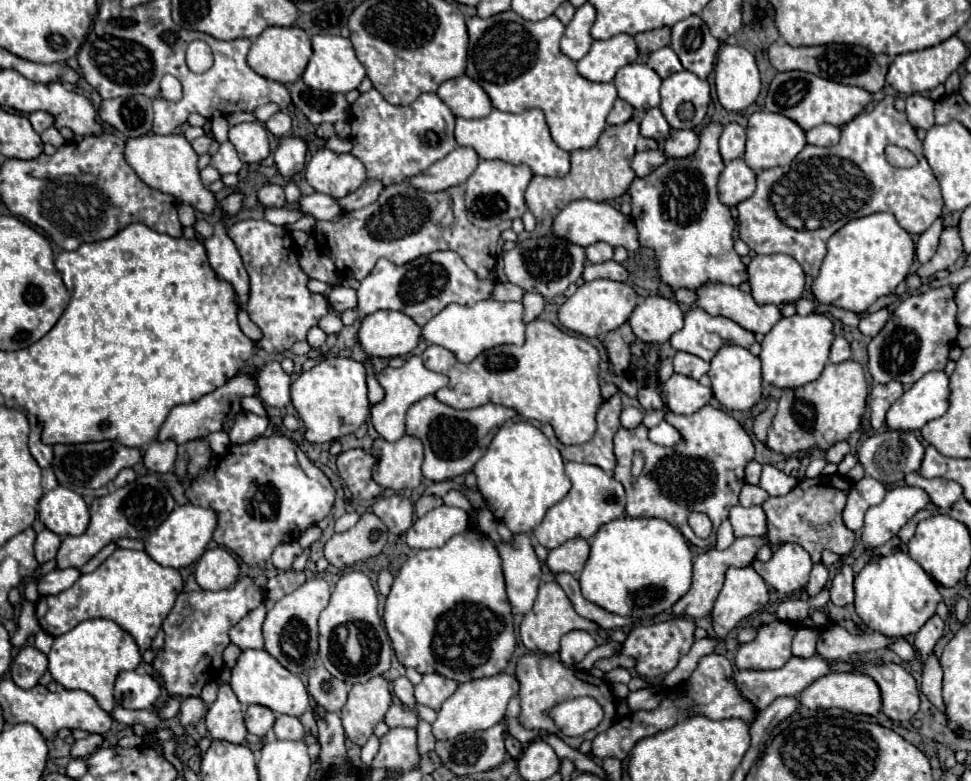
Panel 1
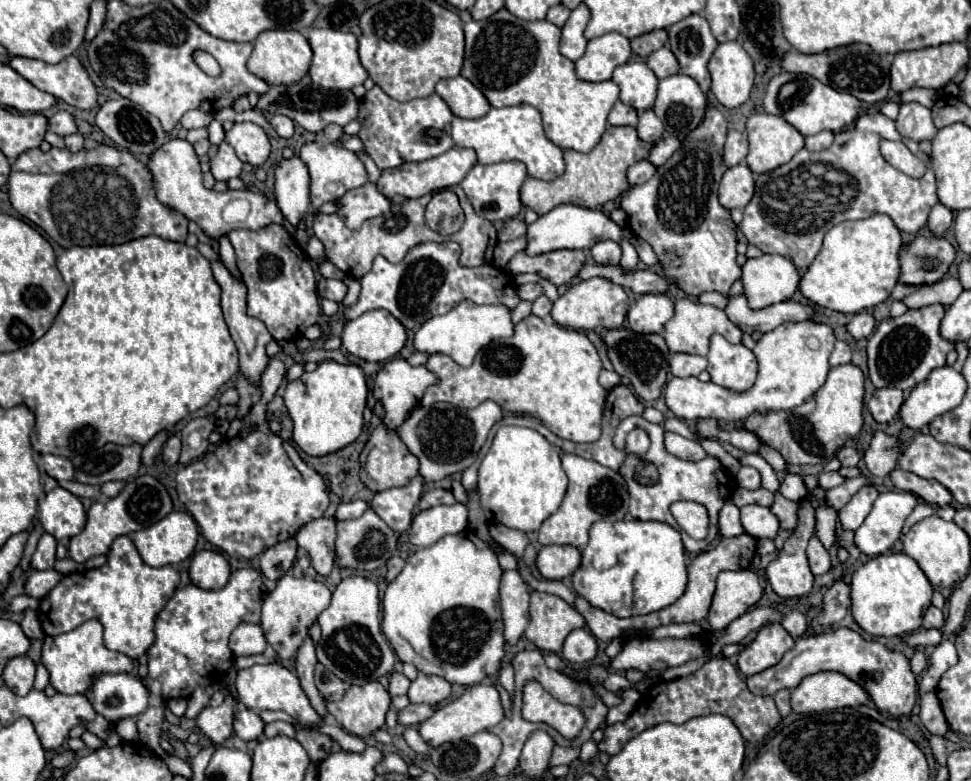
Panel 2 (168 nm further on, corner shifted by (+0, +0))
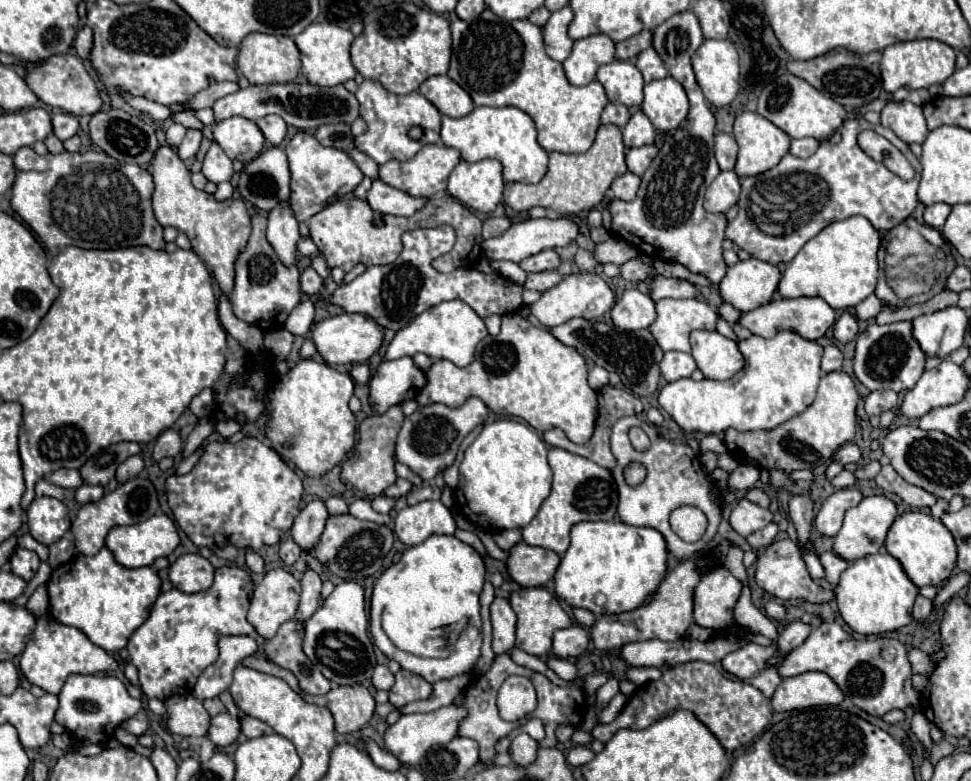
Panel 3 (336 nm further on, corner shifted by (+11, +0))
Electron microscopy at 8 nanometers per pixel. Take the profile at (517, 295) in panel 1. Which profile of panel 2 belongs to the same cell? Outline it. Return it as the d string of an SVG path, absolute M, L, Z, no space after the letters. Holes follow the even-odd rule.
M524 283L524 285L518 285L516 293L518 293L518 297L520 297L520 299L534 301L534 299L536 299L536 297L540 297L544 291L542 291L542 287L540 287L538 283Z

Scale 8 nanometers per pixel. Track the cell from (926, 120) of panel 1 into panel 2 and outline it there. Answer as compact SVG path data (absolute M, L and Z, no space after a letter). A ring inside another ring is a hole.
M902 103L900 115L896 119L896 127L904 137L910 137L914 141L922 141L922 139L932 141L938 131L932 123L930 109L920 103Z

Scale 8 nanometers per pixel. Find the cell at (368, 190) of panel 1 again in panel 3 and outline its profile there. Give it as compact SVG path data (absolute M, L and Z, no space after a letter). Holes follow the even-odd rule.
M425 145L409 161L391 159L389 163L381 165L379 167L379 177L381 177L383 183L387 183L387 185L391 185L395 189L409 191L409 195L439 195L439 193L445 193L449 173L453 171L453 167L459 161L461 161L461 155L453 147L447 147L447 145Z

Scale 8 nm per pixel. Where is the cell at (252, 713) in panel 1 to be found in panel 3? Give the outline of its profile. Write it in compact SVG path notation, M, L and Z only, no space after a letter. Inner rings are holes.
M221 713L217 717L211 719L209 731L207 731L207 739L215 745L215 747L227 747L233 741L237 741L239 737L239 723L237 717L231 717L229 713Z

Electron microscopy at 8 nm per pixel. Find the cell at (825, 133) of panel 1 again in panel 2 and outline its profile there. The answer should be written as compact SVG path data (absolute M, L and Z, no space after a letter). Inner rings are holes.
M820 131L816 135L806 137L806 149L808 151L824 151L832 145L834 141L834 133L832 131Z

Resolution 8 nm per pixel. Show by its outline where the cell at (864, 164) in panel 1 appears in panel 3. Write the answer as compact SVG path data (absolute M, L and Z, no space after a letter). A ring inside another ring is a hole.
M863 117L849 119L841 127L841 141L837 145L821 141L819 149L809 159L797 159L787 153L777 167L757 177L743 177L739 213L733 221L729 221L727 237L751 257L773 265L789 263L811 237L833 221L863 215L877 231L897 227L915 211L919 203L919 179L921 163L909 151L907 143L903 143L893 131L881 125L871 125ZM863 129L873 129L889 139L901 153L905 153L915 169L915 177L911 181L903 181L883 163L875 163L871 157L867 157L857 145L857 135Z

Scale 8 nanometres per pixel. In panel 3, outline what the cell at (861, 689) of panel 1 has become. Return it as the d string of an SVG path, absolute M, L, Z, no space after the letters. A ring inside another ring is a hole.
M811 671L795 677L785 677L771 697L775 711L793 711L815 705L839 705L843 701L841 689L829 675Z

